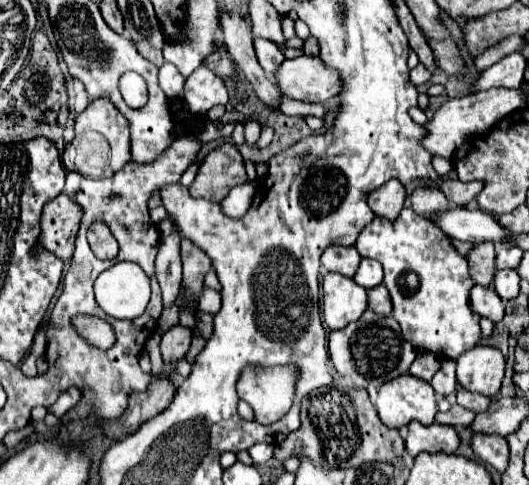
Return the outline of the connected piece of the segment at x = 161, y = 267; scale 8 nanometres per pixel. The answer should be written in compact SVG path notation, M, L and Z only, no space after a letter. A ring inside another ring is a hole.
M178 230L172 236L160 240L160 252L156 258L156 278L164 294L164 308L174 306L180 282L182 282L182 262L180 262L180 236Z

